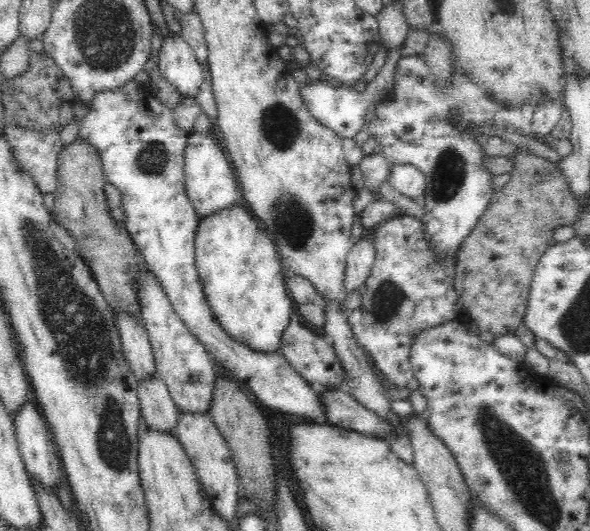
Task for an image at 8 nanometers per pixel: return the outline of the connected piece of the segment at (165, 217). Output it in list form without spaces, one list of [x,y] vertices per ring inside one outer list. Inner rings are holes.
[[[129,79],[123,87],[117,87],[113,91],[97,92],[89,102],[89,113],[83,117],[79,125],[78,137],[97,150],[102,159],[106,181],[121,192],[120,206],[123,210],[125,227],[133,238],[135,246],[141,251],[149,271],[157,277],[177,316],[204,345],[212,358],[218,361],[220,368],[233,380],[242,383],[248,392],[251,391],[261,405],[297,417],[309,417],[309,419],[325,417],[320,393],[315,392],[301,378],[283,354],[259,353],[244,343],[239,343],[219,326],[211,312],[196,271],[195,235],[200,217],[197,217],[184,186],[184,149],[187,145],[188,132],[177,127],[172,109],[161,103],[146,83],[137,83],[134,79]]]

